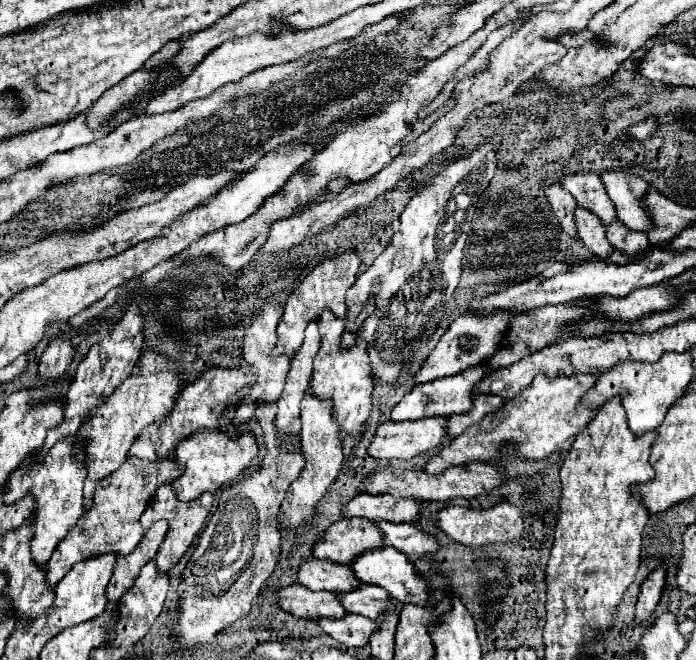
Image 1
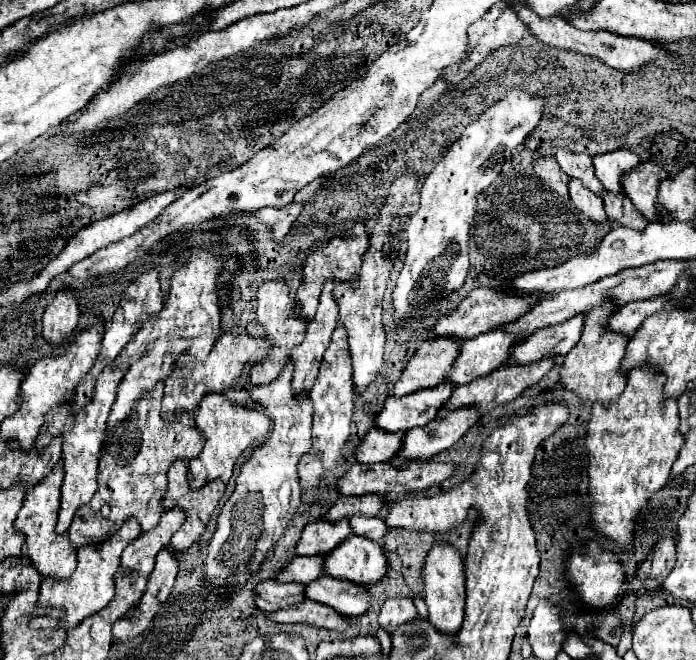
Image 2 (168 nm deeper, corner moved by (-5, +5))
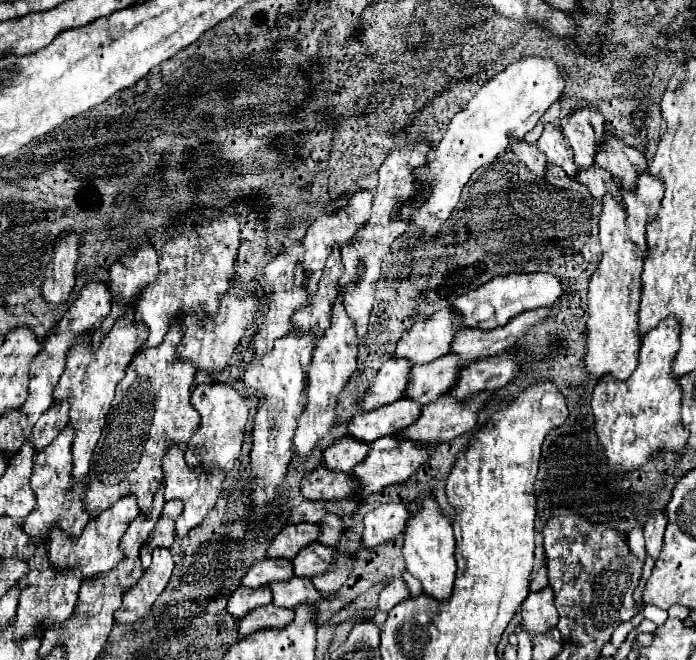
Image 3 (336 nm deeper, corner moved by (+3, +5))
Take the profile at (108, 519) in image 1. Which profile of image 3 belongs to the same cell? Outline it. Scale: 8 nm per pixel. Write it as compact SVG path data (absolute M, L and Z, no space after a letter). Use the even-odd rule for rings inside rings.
M176 318L156 348L138 352L132 364L126 368L126 376L116 386L102 436L96 444L86 488L86 508L90 516L106 510L116 498L134 494L140 504L140 512L148 514L152 508L154 492L162 480L162 456L168 446L178 444L182 450L190 442L192 434L200 428L200 416L190 404L190 394L196 388L196 366L192 362L180 362L176 346L182 340L182 320Z

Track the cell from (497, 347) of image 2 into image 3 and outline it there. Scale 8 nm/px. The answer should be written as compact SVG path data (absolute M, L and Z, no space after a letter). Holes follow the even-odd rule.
M446 354L422 366L412 366L404 396L416 400L420 406L426 406L452 388L452 382L456 382L458 372L460 360L456 360L456 356L452 354Z

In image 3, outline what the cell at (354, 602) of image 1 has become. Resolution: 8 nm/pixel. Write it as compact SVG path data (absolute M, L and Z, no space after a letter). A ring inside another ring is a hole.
M290 578L290 580L282 580L282 582L270 582L268 584L270 592L272 592L272 604L280 606L280 608L294 608L296 604L302 602L318 602L322 596L320 592L312 586L310 578Z

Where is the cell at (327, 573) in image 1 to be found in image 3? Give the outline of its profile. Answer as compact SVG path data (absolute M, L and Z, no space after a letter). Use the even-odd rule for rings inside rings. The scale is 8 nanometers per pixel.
M264 558L246 572L246 576L242 578L242 586L260 588L260 586L266 586L268 582L284 580L284 578L292 578L292 576L294 574L292 574L292 562L290 560Z

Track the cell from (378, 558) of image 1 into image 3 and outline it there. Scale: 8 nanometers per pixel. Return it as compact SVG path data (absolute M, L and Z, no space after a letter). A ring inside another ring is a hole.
M318 542L304 546L292 560L294 574L308 576L308 578L312 574L320 574L320 570L324 570L324 566L328 566L328 562L332 562L332 554L334 554L334 548L320 546Z

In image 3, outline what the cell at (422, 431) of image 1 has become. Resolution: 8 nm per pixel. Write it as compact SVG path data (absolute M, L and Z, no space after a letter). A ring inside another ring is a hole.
M340 438L332 446L328 446L322 454L324 468L350 474L356 464L360 464L370 450L368 446L360 446L360 442L352 442L352 438Z

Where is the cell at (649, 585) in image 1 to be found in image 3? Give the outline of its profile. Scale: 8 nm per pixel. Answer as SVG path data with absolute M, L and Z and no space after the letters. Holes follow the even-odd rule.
M654 512L648 522L644 524L644 538L646 538L646 552L650 556L660 554L662 538L664 538L664 528L666 528L666 514L664 512Z

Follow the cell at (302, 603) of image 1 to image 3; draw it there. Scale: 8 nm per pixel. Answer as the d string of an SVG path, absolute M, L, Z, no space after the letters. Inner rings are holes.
M240 586L238 590L232 592L232 596L228 598L228 604L226 604L226 610L230 616L234 616L236 620L242 618L248 610L254 610L256 606L266 606L272 602L272 596L270 596L270 590L266 586L262 588L244 588Z

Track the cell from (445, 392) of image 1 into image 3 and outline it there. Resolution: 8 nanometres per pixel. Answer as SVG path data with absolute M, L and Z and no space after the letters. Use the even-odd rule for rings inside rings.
M400 398L392 406L354 414L346 428L346 436L370 444L382 436L392 436L404 426L410 426L418 416L420 406L416 406L416 402L408 402L408 398Z

